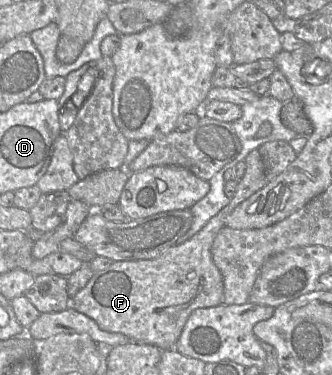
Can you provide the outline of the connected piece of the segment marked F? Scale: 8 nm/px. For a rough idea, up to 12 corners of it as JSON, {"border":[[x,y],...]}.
{"border":[[258,149],[230,203],[155,259],[113,261],[71,307],[103,331],[175,350],[223,304],[226,217],[267,183]]}

